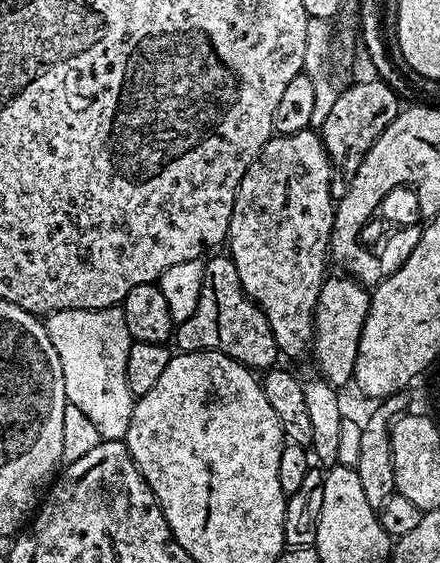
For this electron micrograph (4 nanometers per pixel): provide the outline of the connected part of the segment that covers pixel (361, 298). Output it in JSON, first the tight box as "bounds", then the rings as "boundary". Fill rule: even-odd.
{"bounds":[311,274,372,389],"boundary":[[[329,274],[324,280],[316,302],[316,325],[312,336],[311,354],[316,354],[319,378],[331,387],[343,389],[353,382],[352,374],[358,357],[358,341],[362,337],[362,325],[370,309],[372,296],[369,288],[352,278],[351,274]]]}

